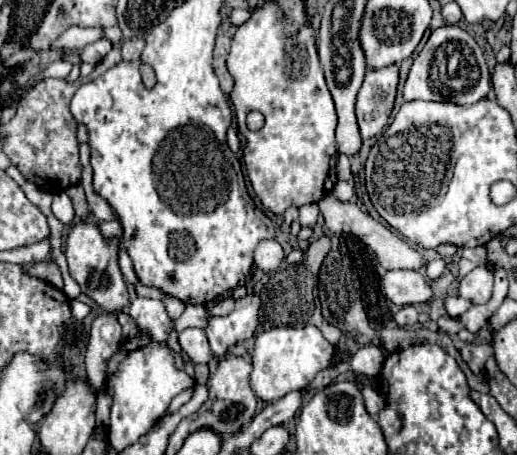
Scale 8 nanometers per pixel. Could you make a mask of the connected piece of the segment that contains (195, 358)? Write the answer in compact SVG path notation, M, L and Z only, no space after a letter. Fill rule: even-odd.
M185 329L179 333L181 349L191 357L193 363L211 363L215 359L209 339L203 329Z

